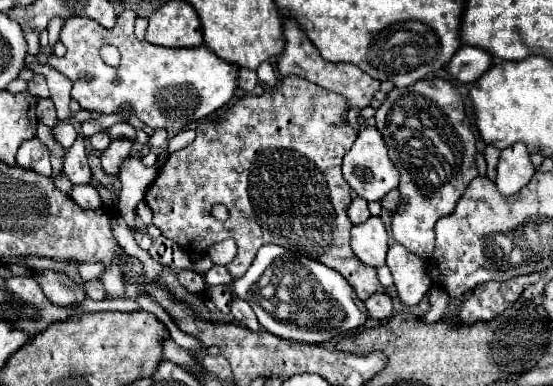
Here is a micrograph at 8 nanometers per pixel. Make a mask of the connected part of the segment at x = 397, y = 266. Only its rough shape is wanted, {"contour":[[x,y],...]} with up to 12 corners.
{"contour":[[393,244],[387,266],[401,302],[419,304],[431,288],[425,260]]}

